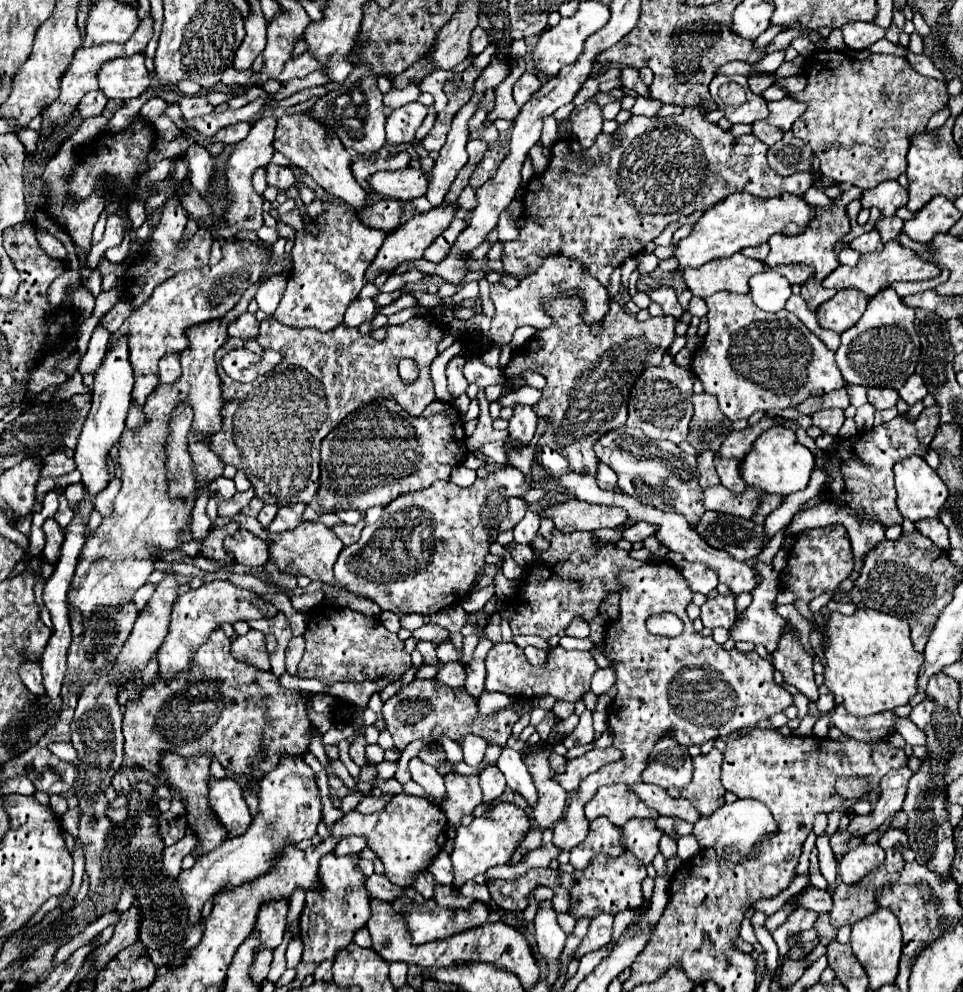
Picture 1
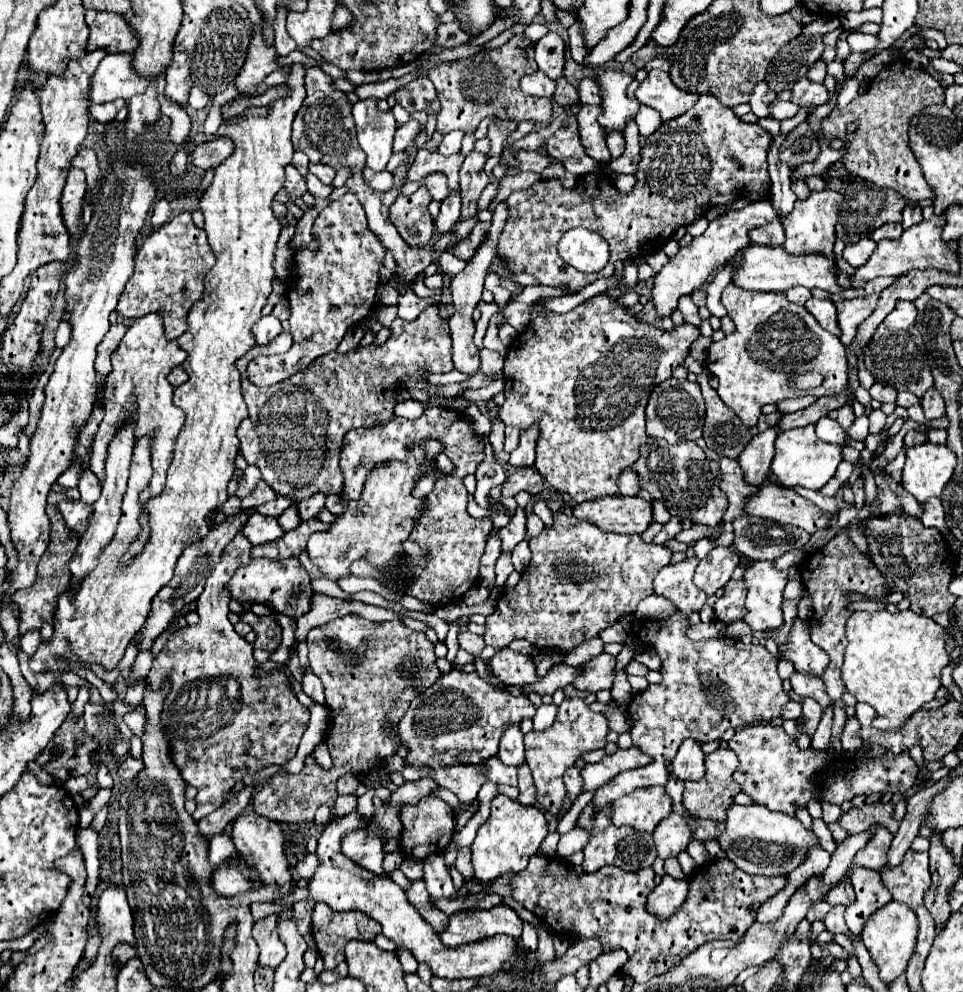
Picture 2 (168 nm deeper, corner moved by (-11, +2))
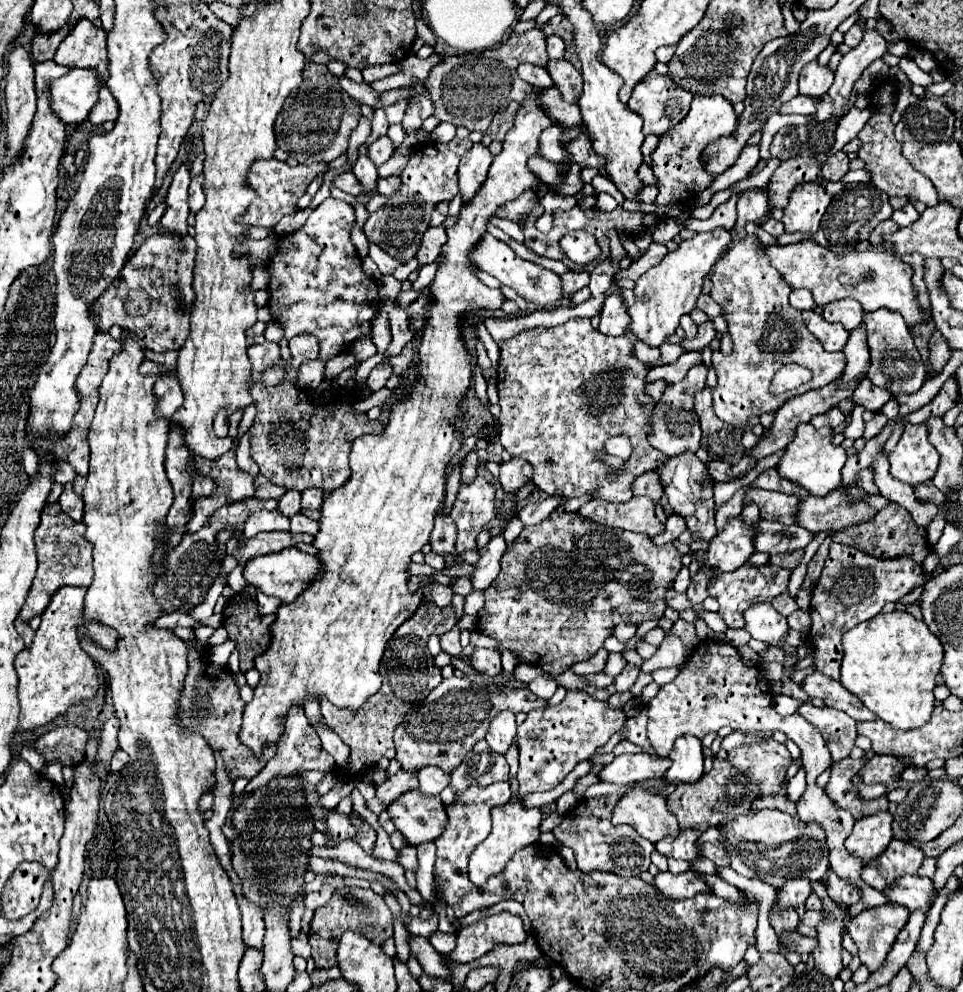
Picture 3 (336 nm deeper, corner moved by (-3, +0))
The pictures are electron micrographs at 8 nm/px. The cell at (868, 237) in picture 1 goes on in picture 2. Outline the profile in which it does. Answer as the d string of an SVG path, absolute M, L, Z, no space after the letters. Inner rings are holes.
M883 224L881 228L877 228L869 238L873 238L875 242L883 240L883 238L899 238L903 234L903 226L901 224Z

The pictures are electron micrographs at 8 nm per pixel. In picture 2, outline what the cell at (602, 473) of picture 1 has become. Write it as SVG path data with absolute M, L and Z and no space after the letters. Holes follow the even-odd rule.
M625 470L621 476L619 476L619 488L621 488L621 494L623 496L635 496L639 490L641 490L641 484L639 484L639 476L631 470Z

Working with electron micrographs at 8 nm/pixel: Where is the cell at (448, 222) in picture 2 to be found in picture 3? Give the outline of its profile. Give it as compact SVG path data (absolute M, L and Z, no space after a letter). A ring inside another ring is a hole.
M447 216L447 218L443 220L443 224L431 226L431 228L425 232L425 236L423 236L423 240L421 240L421 246L419 246L419 250L417 250L417 256L415 256L421 266L423 266L423 264L431 264L431 262L437 260L437 256L441 254L441 246L443 246L445 240L447 240L447 228L449 228L455 220L457 220L457 216Z

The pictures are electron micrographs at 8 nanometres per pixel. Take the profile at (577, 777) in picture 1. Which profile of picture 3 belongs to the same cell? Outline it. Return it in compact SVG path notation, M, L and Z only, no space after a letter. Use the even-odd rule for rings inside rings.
M621 754L599 772L601 782L611 784L633 784L645 778L663 778L671 760L649 754Z

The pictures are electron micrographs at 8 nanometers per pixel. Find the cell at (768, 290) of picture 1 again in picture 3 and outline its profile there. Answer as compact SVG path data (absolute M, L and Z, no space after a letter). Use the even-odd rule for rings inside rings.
M793 290L791 296L789 296L789 302L797 310L811 310L815 306L813 296L811 296L809 290Z

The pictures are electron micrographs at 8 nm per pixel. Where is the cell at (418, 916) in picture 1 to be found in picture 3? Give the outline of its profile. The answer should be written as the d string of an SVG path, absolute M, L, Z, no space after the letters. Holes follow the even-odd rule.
M501 912L489 918L481 918L475 924L457 932L457 946L451 952L451 962L471 962L487 954L495 944L521 944L527 932L519 916Z

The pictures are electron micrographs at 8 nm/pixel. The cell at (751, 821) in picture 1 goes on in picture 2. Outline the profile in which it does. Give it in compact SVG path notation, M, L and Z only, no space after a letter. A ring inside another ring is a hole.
M731 804L727 810L725 832L719 836L721 850L735 862L737 868L745 870L747 874L761 874L761 876L787 876L799 864L803 864L807 852L813 846L819 846L819 838L807 830L795 816L773 812L761 804L739 806Z

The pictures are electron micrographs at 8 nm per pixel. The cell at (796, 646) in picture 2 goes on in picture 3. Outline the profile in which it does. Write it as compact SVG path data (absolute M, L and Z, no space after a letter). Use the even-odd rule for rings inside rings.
M817 668L809 676L805 676L801 688L807 692L809 698L821 698L827 706L847 712L853 720L875 720L877 718L873 712L869 712L861 704L861 700L857 696L847 692L841 686L841 682L831 680L829 676L821 674Z

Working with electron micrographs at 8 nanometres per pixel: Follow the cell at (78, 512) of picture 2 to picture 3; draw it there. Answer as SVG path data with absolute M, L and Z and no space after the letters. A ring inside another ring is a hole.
M71 482L65 484L63 494L61 494L61 498L59 498L59 504L61 504L61 510L63 510L67 516L71 516L71 518L77 520L77 522L83 520L83 498L73 492L73 484L71 484Z

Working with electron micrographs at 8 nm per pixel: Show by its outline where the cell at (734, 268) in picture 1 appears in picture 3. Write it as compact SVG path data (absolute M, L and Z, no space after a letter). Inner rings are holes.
M803 240L789 246L765 246L767 258L771 260L771 266L783 276L783 280L791 288L807 288L813 294L813 300L817 306L825 306L835 300L853 298L857 300L863 310L879 310L889 308L899 312L907 326L913 326L923 320L923 314L917 306L917 298L913 292L911 276L913 270L903 260L895 258L891 252L847 252L847 254L835 254L829 248L817 244L815 240ZM871 272L873 278L869 282L857 284L857 278Z

